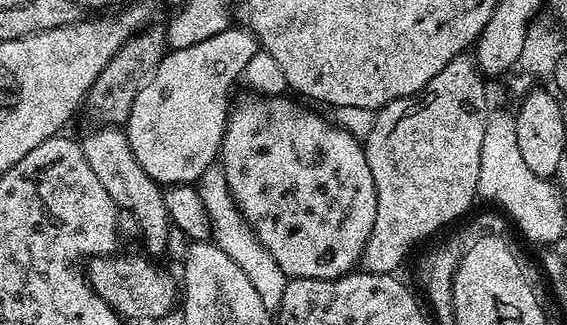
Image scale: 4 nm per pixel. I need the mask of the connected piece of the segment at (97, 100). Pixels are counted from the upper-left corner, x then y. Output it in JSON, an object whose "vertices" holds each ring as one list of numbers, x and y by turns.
{"vertices":[[149,25,133,39,128,39,126,45,122,45,122,49,118,49,118,53,114,53,110,65,106,65,106,69,102,69,102,73,98,73,98,81,94,81,94,85,90,85,86,111,88,107,89,113,92,114,93,124,124,125,127,122,134,99,150,81,156,67,166,54,165,28,156,26]]}

